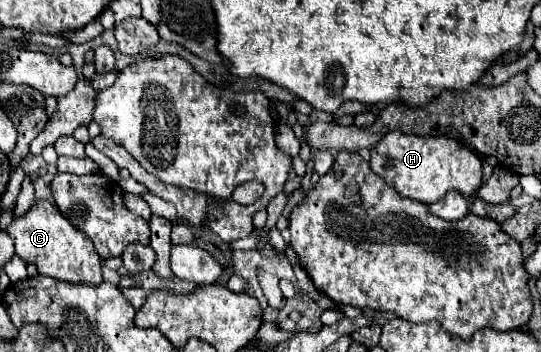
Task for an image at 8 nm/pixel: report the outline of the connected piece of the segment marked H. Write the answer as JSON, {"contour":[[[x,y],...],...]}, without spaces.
{"contour":[[[399,130],[383,136],[377,146],[371,148],[369,166],[387,184],[391,184],[401,196],[419,200],[423,204],[433,204],[441,200],[449,190],[459,190],[471,196],[481,186],[481,160],[463,148],[457,140],[447,136],[417,136],[403,134]]]}

